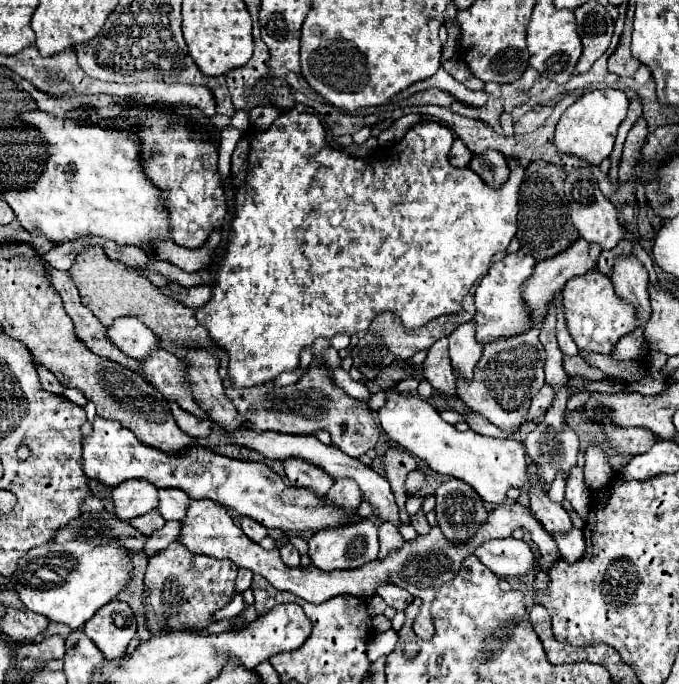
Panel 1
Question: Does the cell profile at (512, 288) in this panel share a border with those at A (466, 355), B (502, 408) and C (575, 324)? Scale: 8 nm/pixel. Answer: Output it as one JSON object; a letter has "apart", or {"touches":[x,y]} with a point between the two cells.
{"A":{"touches":[474,334]},"B":{"touches":[510,337]},"C":"apart"}

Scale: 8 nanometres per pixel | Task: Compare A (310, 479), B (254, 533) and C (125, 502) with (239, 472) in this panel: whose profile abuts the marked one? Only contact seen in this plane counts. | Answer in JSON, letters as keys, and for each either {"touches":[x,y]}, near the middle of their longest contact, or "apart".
{"A":{"touches":[304,487]},"B":{"touches":[255,520]},"C":{"touches":[136,479]}}

